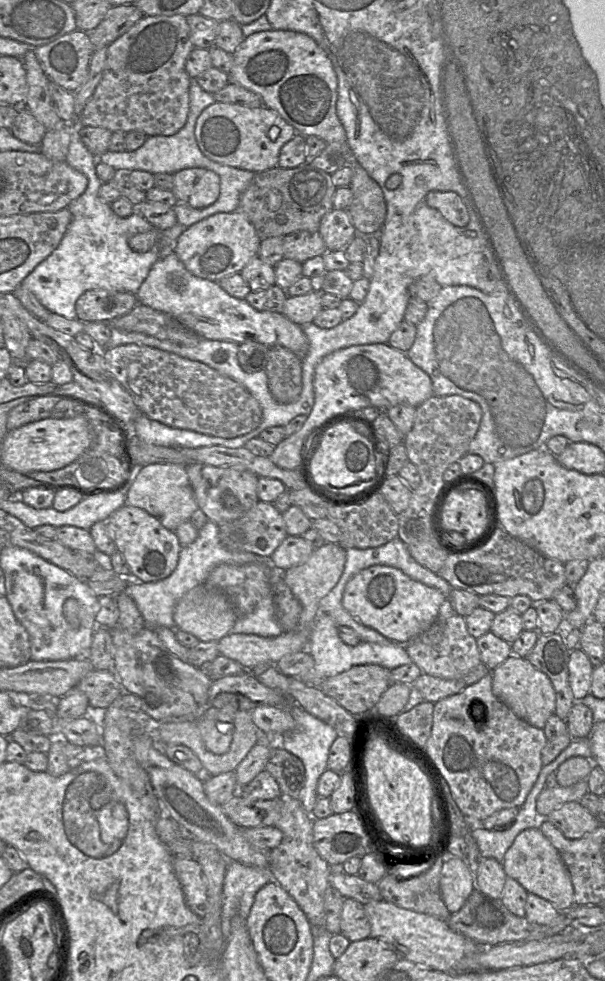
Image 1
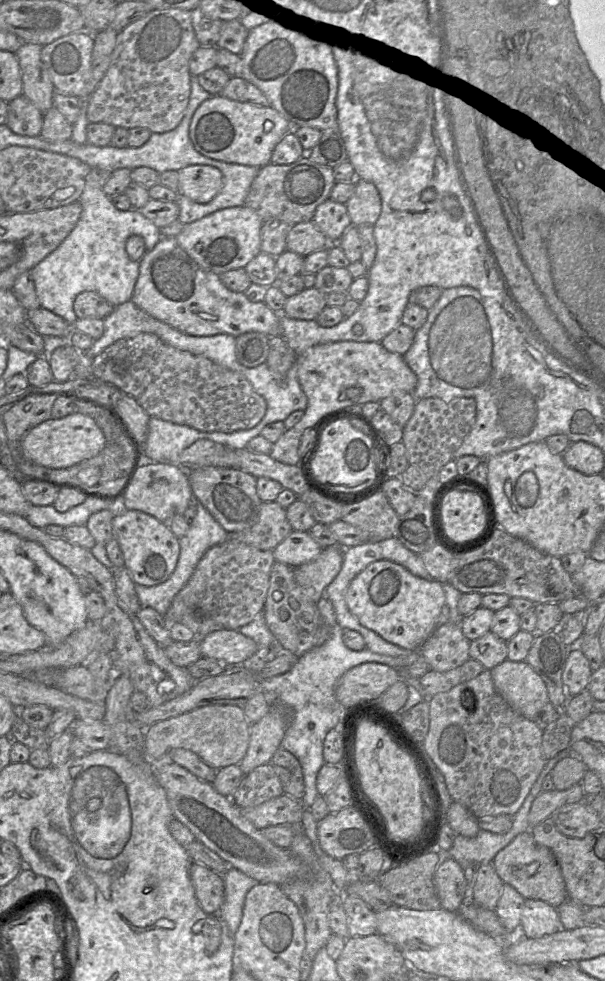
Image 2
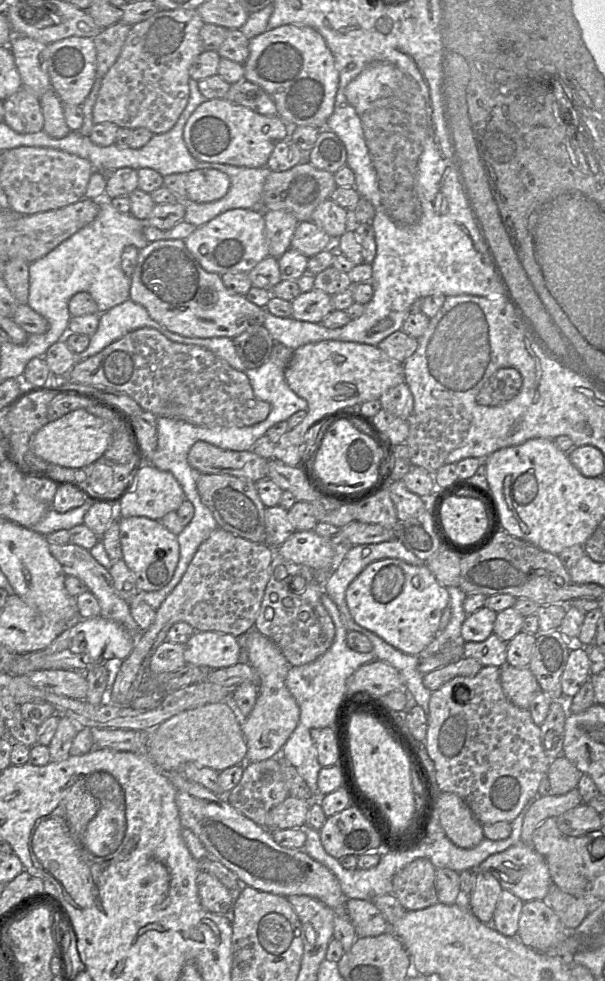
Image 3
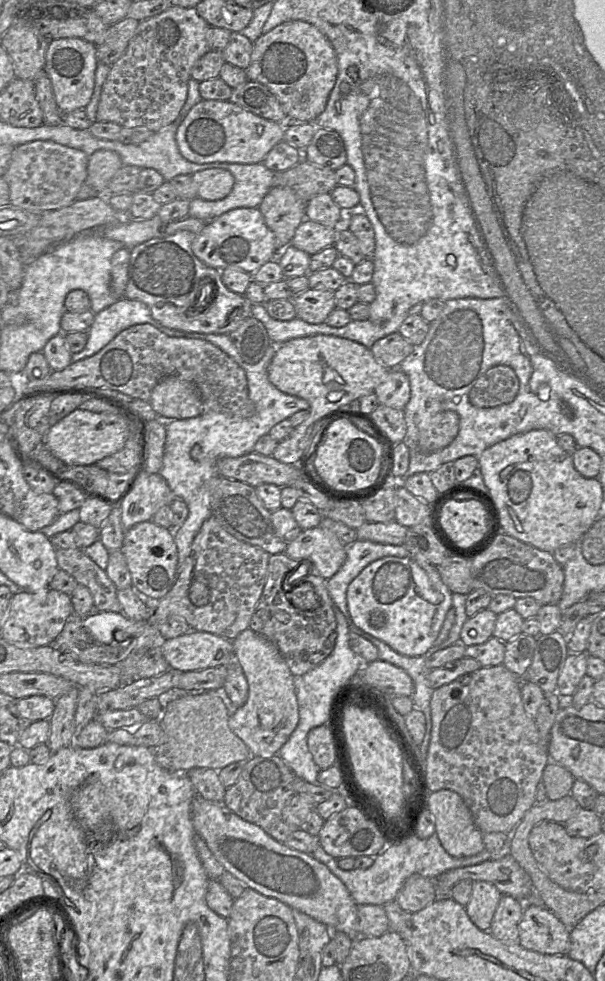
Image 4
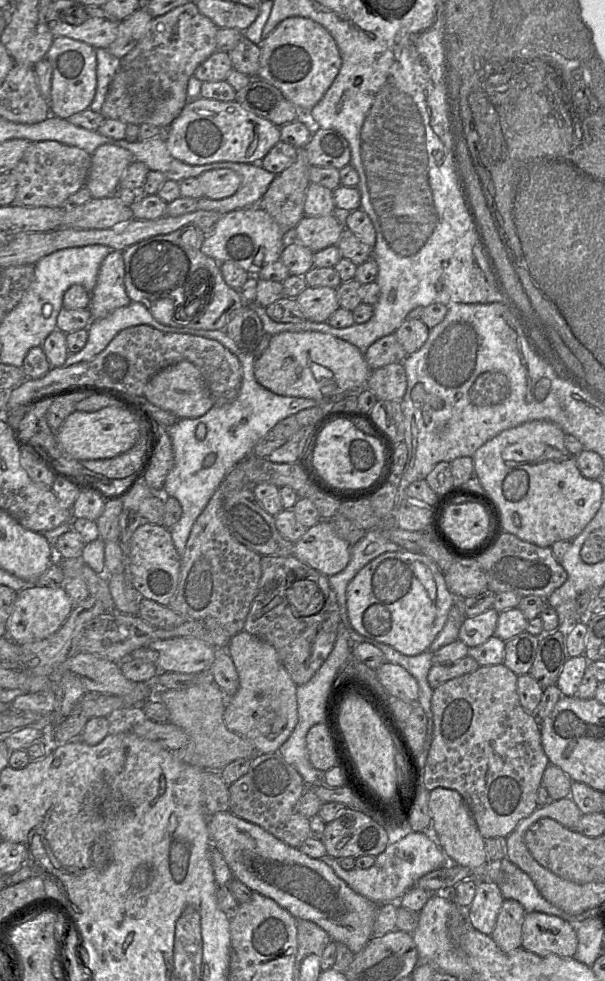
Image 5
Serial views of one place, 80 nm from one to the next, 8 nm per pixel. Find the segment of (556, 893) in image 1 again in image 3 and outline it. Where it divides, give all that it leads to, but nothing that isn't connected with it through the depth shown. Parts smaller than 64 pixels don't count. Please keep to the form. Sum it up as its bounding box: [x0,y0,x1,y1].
[471,841,553,902]

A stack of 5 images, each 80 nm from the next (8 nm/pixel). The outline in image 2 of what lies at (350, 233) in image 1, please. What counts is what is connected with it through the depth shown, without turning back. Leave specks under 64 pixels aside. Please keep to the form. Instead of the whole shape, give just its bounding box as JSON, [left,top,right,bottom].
[312,199,352,243]

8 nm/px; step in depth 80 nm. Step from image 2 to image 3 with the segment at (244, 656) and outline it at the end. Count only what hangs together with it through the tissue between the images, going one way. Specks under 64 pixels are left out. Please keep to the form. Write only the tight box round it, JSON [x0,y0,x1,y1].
[184,631,242,668]

